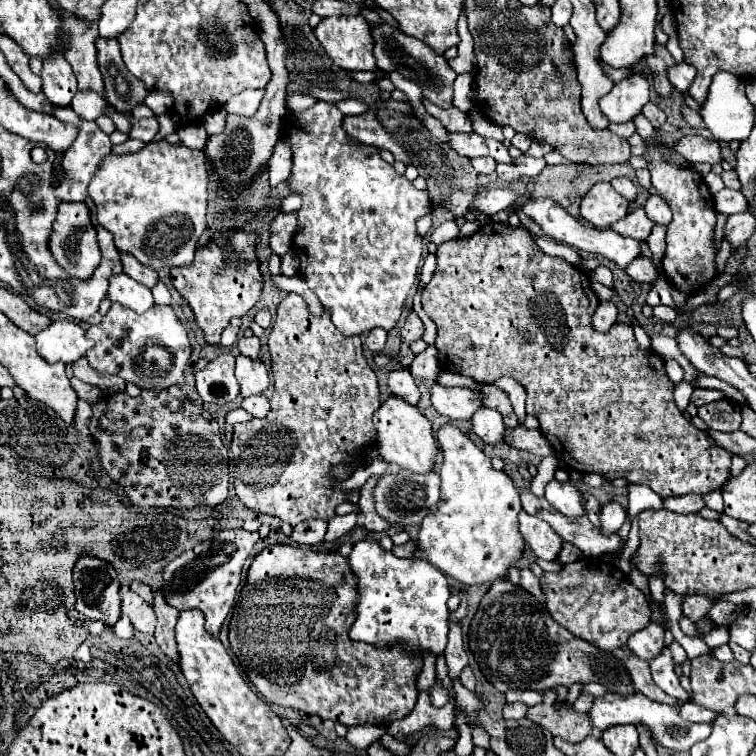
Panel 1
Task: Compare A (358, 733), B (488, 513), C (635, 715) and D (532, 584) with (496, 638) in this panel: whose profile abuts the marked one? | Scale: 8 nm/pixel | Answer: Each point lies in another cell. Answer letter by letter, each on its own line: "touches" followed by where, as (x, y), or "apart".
A: apart
B: touches (499, 579)
C: touches (623, 695)
D: touches (531, 594)

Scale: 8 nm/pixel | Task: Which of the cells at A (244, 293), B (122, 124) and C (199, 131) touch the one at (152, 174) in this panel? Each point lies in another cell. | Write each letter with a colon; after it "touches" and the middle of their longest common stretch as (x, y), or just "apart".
A: touches (188, 263)
B: apart
C: touches (190, 147)

